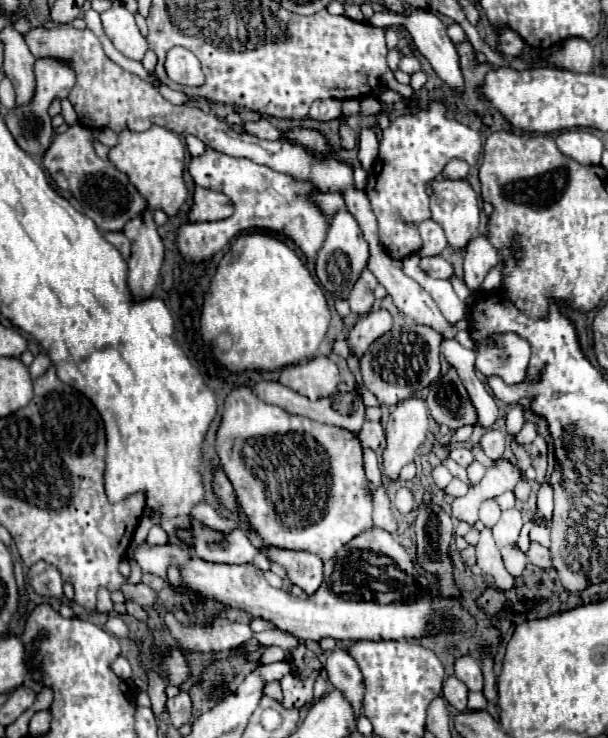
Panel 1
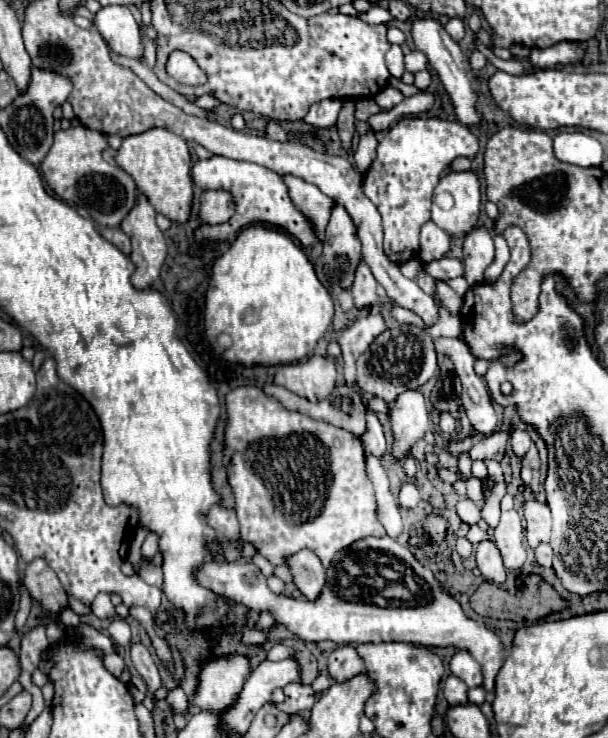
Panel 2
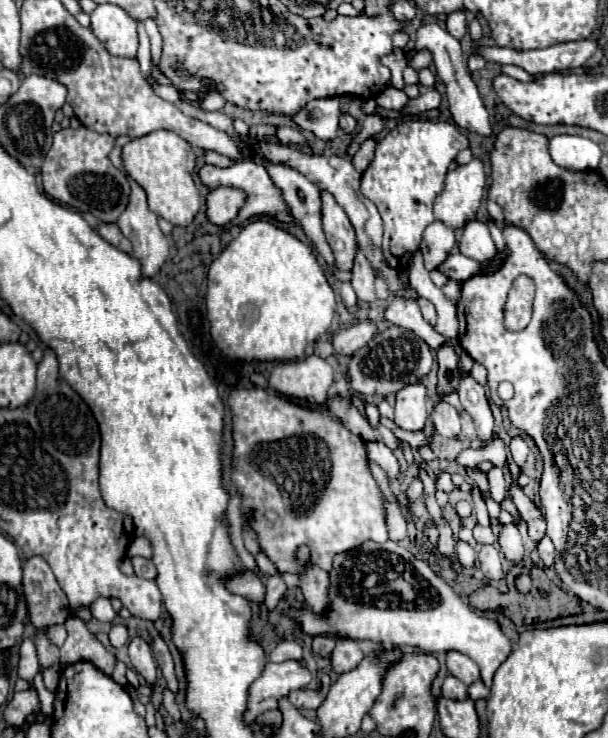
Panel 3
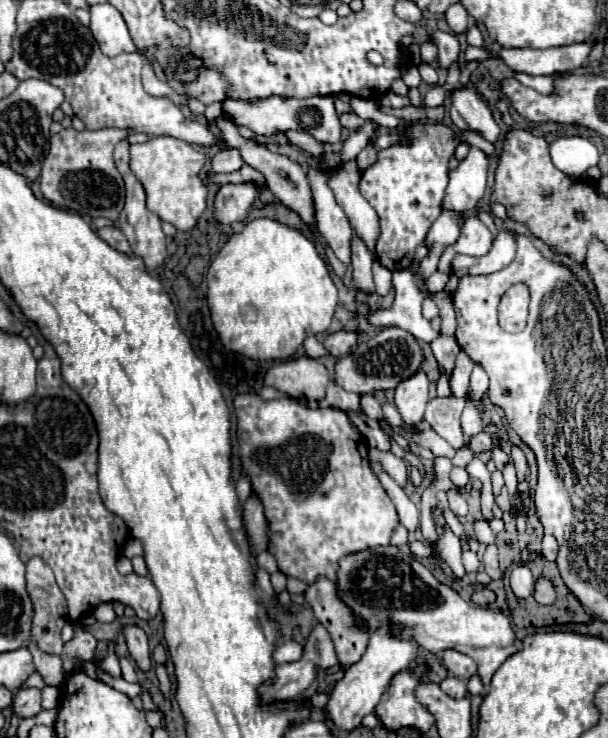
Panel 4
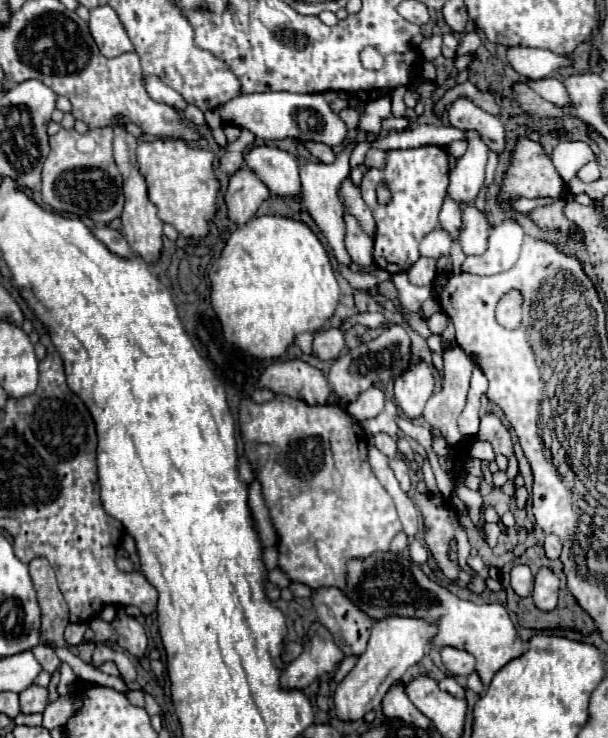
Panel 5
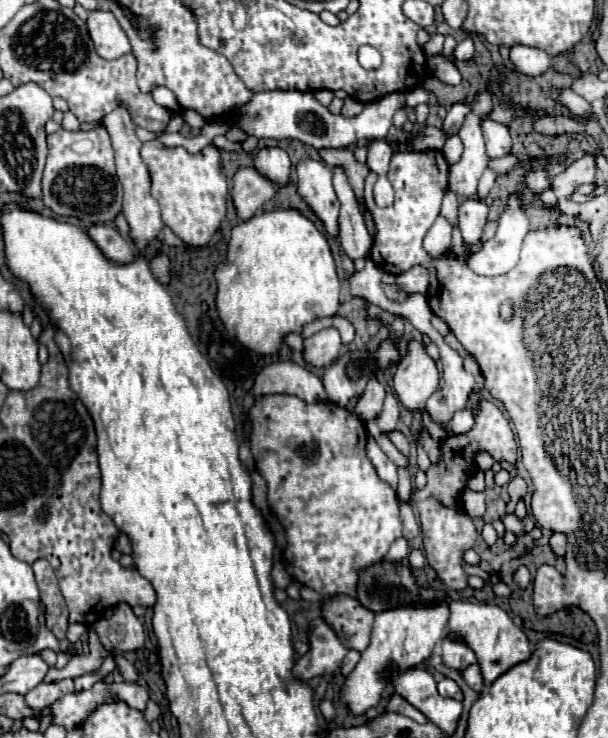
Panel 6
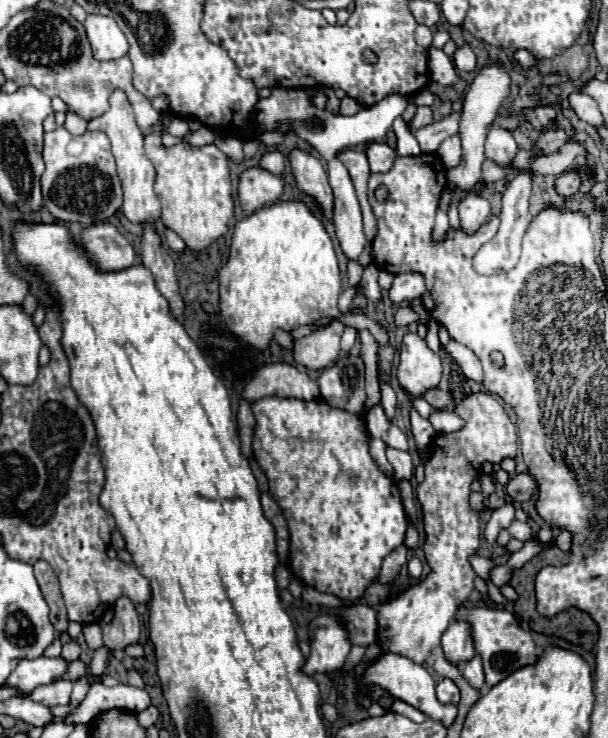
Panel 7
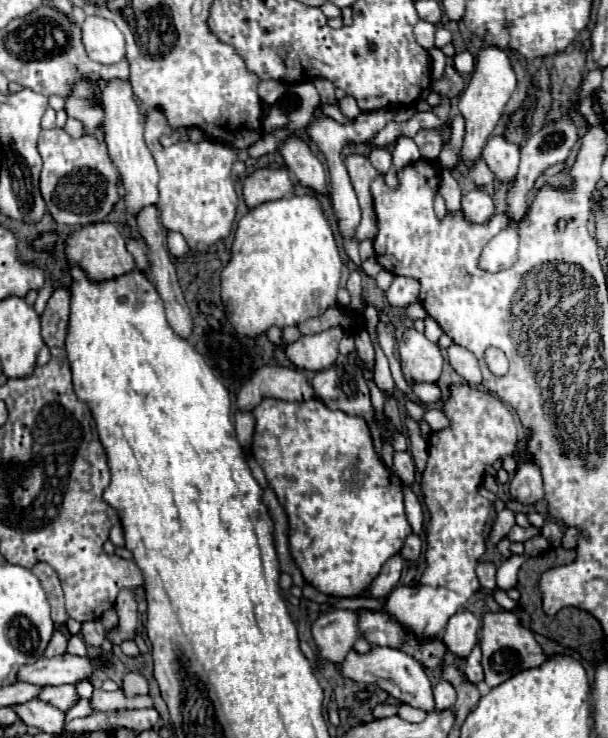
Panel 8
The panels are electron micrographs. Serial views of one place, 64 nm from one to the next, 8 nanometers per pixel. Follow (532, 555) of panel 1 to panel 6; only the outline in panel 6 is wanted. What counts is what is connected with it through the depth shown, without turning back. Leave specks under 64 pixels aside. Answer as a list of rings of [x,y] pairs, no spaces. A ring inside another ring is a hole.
[[[552,534],[548,544],[556,556],[564,556],[564,550],[566,550],[566,536],[564,534]]]

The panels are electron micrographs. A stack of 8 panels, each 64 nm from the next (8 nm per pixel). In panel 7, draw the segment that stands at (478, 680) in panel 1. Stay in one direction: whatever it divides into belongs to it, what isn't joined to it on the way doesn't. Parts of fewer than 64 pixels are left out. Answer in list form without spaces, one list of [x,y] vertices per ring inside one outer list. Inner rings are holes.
[[[454,622],[442,636],[442,650],[446,660],[452,664],[472,660],[476,652],[470,638],[470,626],[466,622]]]

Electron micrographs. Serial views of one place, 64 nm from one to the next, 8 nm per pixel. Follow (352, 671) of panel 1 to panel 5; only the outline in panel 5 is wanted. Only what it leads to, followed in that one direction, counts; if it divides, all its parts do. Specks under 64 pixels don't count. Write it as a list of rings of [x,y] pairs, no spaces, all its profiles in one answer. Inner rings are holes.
[[[318,588],[312,592],[312,604],[318,620],[330,630],[344,656],[360,656],[366,650],[374,622],[340,588]]]

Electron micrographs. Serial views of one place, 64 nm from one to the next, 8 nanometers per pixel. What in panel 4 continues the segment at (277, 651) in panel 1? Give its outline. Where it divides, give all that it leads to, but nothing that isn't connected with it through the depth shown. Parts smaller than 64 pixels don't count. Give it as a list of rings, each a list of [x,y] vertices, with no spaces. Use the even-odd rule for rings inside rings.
[[[294,640],[284,642],[284,644],[278,646],[276,652],[272,654],[272,658],[274,658],[276,664],[282,664],[282,662],[294,662],[294,660],[298,660],[300,656],[302,656],[302,646],[300,646],[298,642],[294,642]]]

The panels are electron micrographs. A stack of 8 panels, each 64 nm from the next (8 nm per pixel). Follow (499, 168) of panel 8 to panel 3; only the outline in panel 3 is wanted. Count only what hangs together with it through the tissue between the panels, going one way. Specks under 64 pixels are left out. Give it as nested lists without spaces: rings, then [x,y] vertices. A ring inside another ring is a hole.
[[[428,22],[428,24],[422,24],[418,28],[415,48],[408,52],[418,52],[418,50],[428,50],[432,54],[432,62],[434,62],[436,74],[446,84],[446,96],[448,96],[450,112],[452,112],[452,118],[454,118],[456,126],[466,128],[470,132],[476,132],[480,136],[490,136],[492,134],[492,128],[490,128],[488,112],[486,112],[486,108],[484,108],[484,104],[480,100],[480,94],[478,94],[476,84],[470,78],[468,66],[466,66],[464,56],[462,56],[462,50],[460,50],[460,42],[454,36],[450,36],[444,28],[440,28],[438,24]]]

